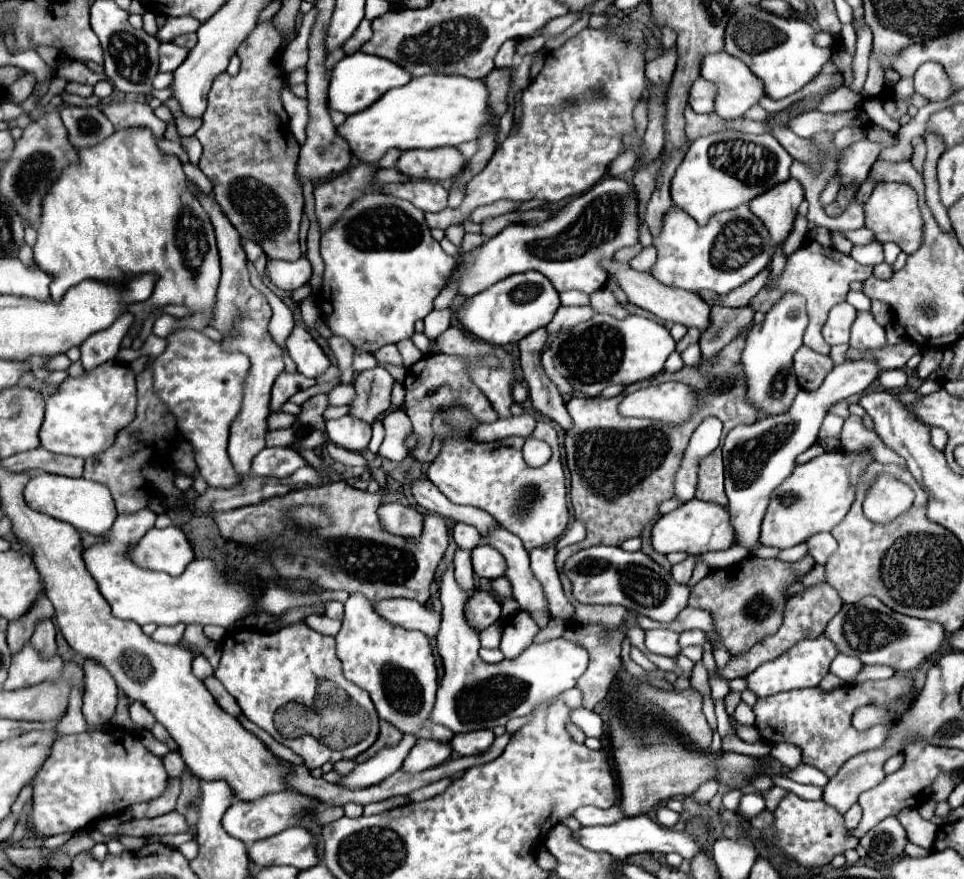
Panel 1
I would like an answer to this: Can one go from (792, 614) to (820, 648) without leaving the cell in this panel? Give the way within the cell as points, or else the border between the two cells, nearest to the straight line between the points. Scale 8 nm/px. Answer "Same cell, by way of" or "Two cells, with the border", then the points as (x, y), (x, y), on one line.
Two cells, with the border (763, 664), (777, 660), (777, 657), (782, 657), (785, 653), (789, 652), (789, 649), (797, 645), (799, 641), (817, 639), (817, 637), (824, 634)

